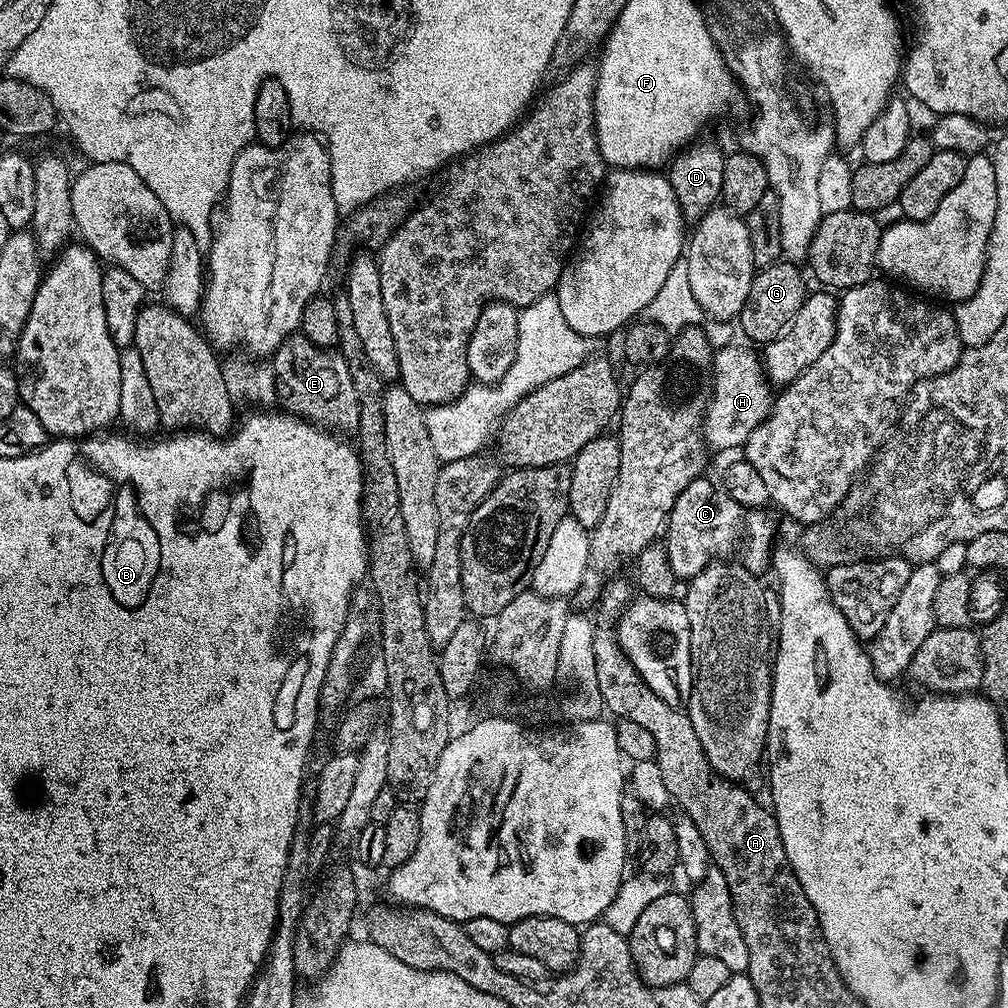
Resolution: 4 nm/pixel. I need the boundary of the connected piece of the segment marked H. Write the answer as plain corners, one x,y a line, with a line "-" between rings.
733,342
725,348
717,348
712,358
710,395
702,421
702,439
712,450
739,449
774,407
774,388
764,375
761,353
755,347
744,344

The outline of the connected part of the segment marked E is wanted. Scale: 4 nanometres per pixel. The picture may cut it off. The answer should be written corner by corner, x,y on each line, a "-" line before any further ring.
293,334
276,347
270,363
276,379
276,398
283,411
299,416
317,428
327,428
329,432
355,433
360,425
358,393
354,391
350,370
339,351
321,348
319,344
310,342
310,338

